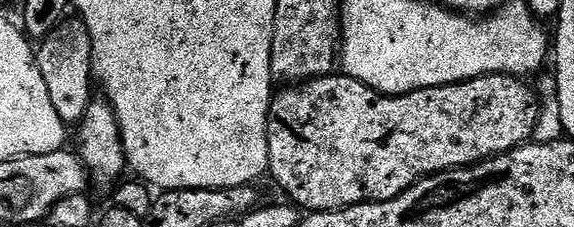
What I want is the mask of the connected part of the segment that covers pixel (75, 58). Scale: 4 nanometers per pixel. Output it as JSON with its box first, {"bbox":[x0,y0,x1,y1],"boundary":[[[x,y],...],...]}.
{"bbox":[35,20,95,127],"boundary":[[[62,20],[61,26],[50,37],[40,42],[35,56],[39,71],[43,75],[43,83],[47,83],[47,92],[51,94],[51,107],[55,107],[59,119],[66,127],[73,127],[83,119],[90,101],[94,100],[95,85],[91,80],[93,77],[91,35],[84,21],[69,20]]]}

